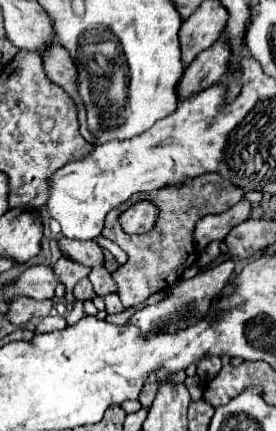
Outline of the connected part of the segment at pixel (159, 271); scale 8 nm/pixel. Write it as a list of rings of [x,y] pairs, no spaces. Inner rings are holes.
[[[204,173],[200,177],[194,179],[186,179],[182,187],[176,185],[166,185],[158,191],[149,193],[134,194],[128,201],[124,202],[116,209],[112,209],[106,215],[106,225],[102,235],[112,239],[116,245],[120,245],[126,253],[128,253],[128,263],[118,267],[112,273],[112,279],[118,283],[118,295],[124,307],[132,307],[138,303],[144,303],[152,293],[162,291],[168,287],[168,277],[180,277],[184,263],[188,259],[188,251],[184,245],[194,245],[194,225],[202,215],[208,213],[224,213],[226,209],[230,209],[234,203],[238,203],[244,197],[244,191],[234,187],[230,181],[224,179],[224,193],[222,193],[222,177],[218,173]],[[140,200],[154,201],[160,209],[160,219],[154,225],[154,237],[152,233],[144,233],[144,235],[128,235],[122,231],[122,227],[118,225],[118,217]]]

